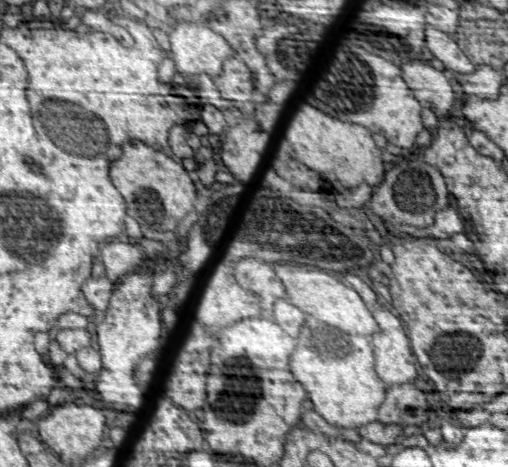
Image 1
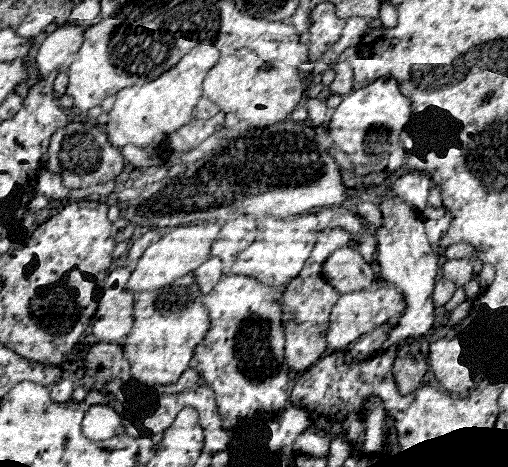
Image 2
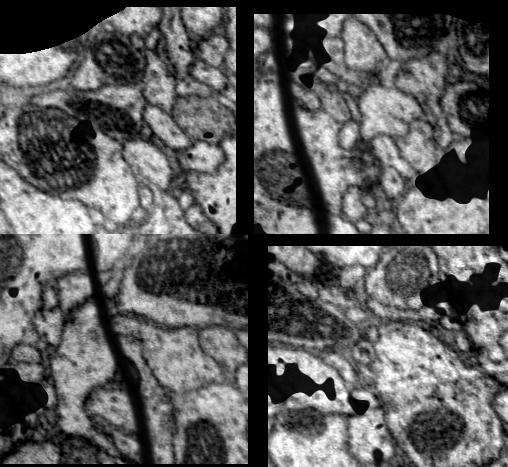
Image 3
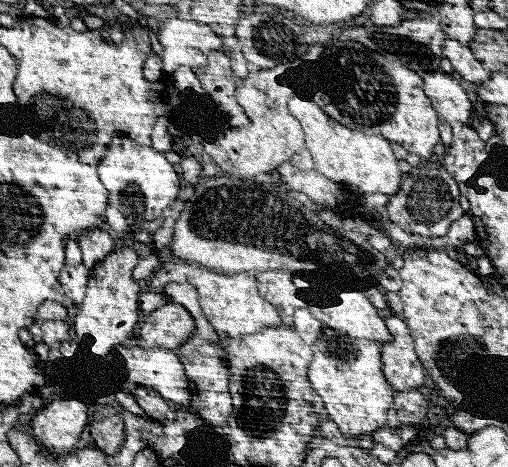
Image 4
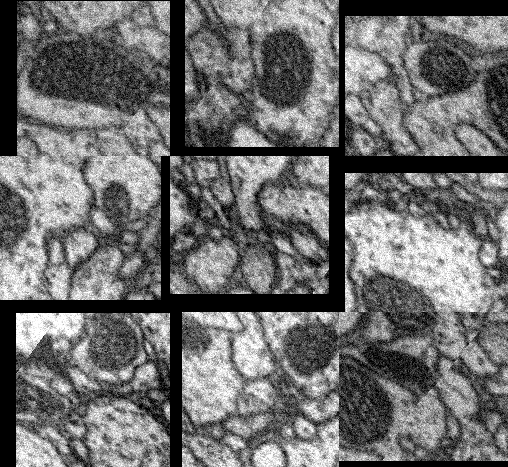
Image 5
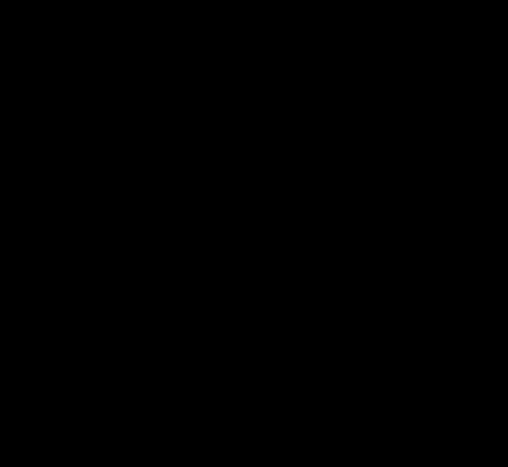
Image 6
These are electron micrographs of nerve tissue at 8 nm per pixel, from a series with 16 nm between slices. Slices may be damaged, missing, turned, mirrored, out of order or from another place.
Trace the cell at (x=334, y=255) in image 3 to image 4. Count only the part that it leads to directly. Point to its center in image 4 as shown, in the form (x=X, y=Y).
(x=364, y=164)

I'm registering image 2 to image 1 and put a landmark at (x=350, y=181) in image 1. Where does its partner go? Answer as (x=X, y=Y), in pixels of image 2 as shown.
(x=141, y=142)

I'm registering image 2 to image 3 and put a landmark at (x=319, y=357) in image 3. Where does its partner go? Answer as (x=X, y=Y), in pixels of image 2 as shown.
(x=162, y=236)

